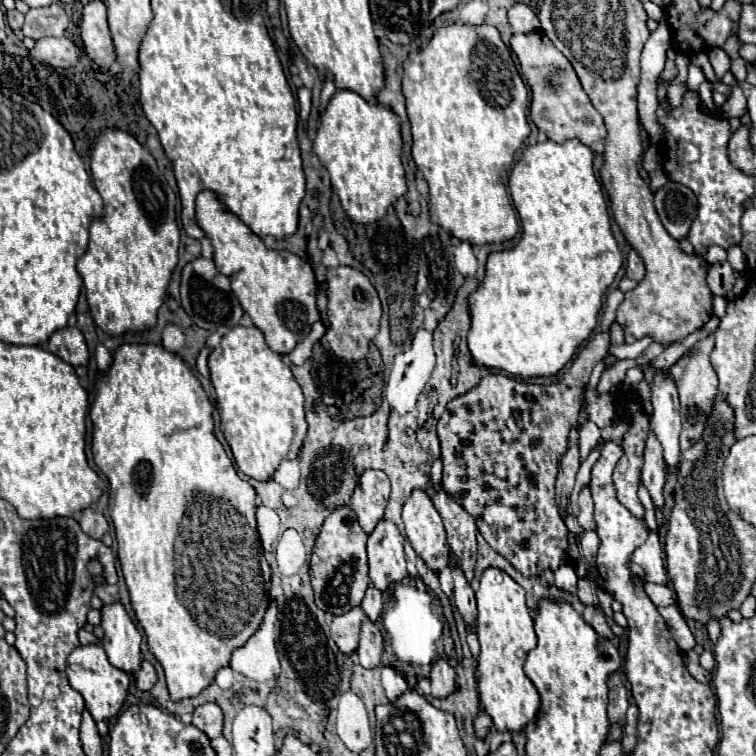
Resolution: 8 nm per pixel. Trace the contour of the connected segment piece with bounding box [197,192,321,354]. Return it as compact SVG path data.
M213 192L197 196L197 222L213 244L213 260L219 272L231 280L233 294L263 332L267 346L277 354L291 354L311 332L311 324L321 318L317 310L317 280L311 264L287 250L267 250L247 224L223 210Z

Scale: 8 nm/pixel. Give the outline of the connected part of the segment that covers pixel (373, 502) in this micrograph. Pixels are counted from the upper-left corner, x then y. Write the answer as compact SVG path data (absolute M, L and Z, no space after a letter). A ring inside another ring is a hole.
M365 470L351 496L351 508L357 512L361 528L369 534L383 518L389 500L389 478L381 470Z

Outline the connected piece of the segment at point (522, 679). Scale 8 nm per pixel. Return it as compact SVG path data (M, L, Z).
M487 568L481 576L481 584L475 596L479 608L477 634L481 644L475 668L479 702L481 708L491 716L497 732L507 730L511 734L517 734L535 720L541 706L537 688L523 672L527 652L537 644L537 636L533 632L533 618L525 604L525 590L503 570Z

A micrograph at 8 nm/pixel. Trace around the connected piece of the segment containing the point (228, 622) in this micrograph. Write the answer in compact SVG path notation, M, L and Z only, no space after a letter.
M121 344L115 354L113 362L107 370L97 374L95 382L95 400L91 404L89 416L93 420L93 442L91 442L91 452L93 460L99 466L99 470L107 476L111 482L111 500L109 500L109 510L111 510L111 520L115 526L117 534L117 557L123 568L123 576L127 582L127 590L131 594L131 606L135 610L135 616L139 624L145 630L149 650L153 656L161 662L167 678L167 688L169 696L173 700L197 696L203 688L207 688L215 672L221 666L229 664L229 656L233 648L239 648L253 636L253 632L261 626L265 608L269 604L269 580L271 580L271 568L265 562L265 552L257 534L257 524L255 524L255 488L241 480L239 474L233 468L231 458L227 456L223 444L215 438L215 422L213 422L213 404L209 402L209 396L205 394L199 378L193 374L193 370L187 366L187 362L175 354L165 350L161 344Z

